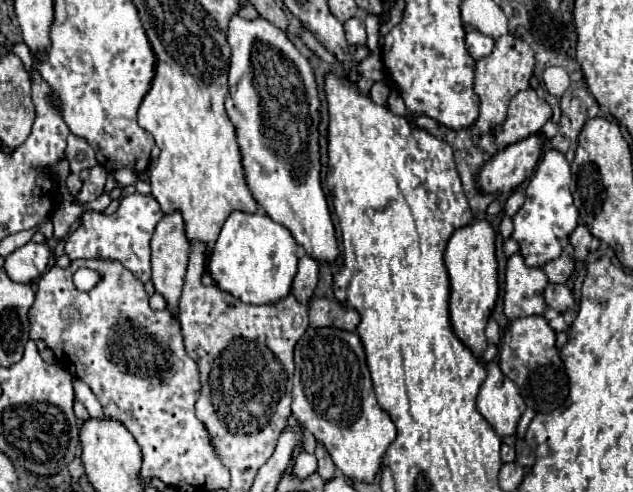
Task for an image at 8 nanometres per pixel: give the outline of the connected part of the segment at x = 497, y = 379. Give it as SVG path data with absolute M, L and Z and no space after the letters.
M491 362L487 366L487 378L477 394L477 410L499 436L511 436L525 408L517 384L501 372L497 362Z

